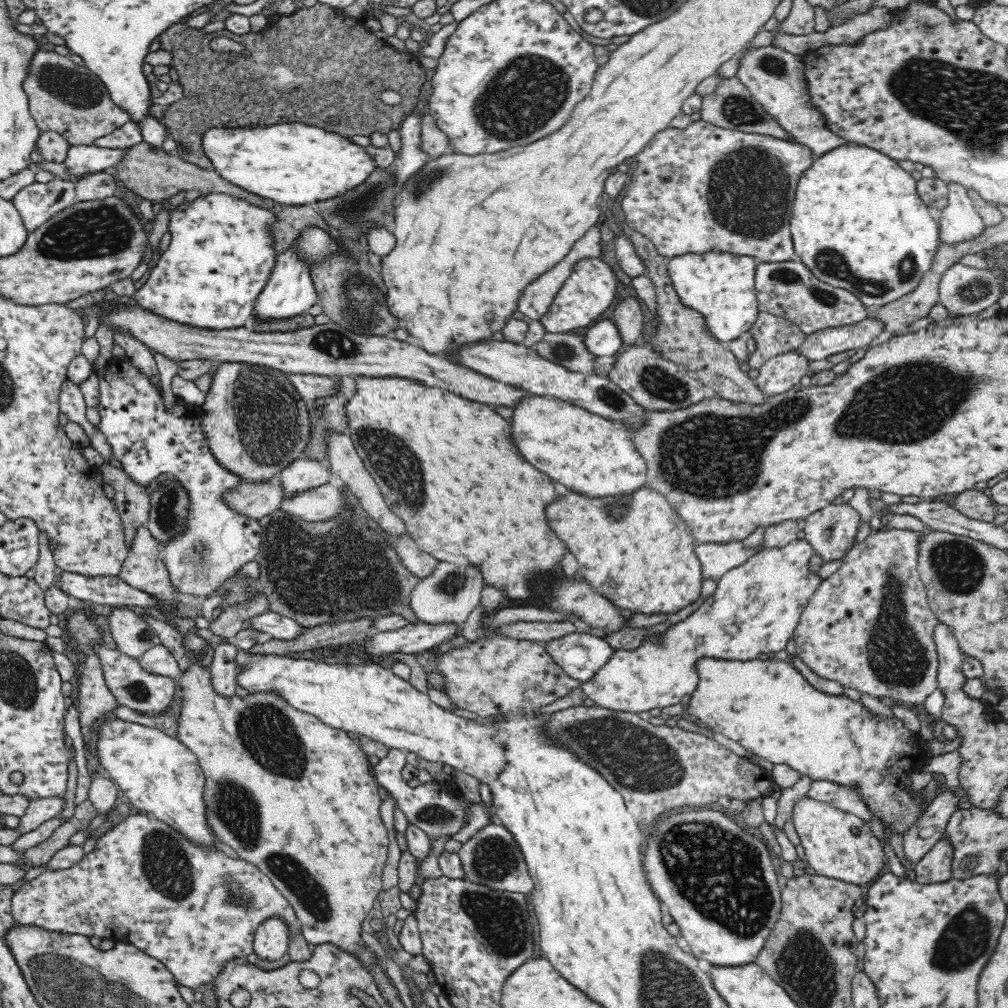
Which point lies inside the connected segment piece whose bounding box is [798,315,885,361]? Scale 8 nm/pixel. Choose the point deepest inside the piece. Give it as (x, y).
(823, 343)

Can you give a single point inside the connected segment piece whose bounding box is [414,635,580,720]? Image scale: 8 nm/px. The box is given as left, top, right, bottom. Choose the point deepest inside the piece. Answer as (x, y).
(492, 676)

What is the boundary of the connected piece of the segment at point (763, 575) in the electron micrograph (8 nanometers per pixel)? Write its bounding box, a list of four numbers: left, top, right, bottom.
[580,538,823,713]

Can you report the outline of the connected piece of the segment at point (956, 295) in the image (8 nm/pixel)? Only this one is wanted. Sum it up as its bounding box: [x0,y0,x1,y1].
[939,263,1003,316]

